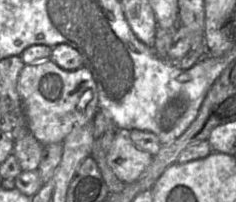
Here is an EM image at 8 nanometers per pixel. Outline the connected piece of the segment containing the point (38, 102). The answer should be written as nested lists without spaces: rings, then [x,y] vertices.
[[[51,60],[25,65],[18,77],[17,91],[29,132],[44,146],[63,143],[76,126],[93,121],[99,110],[97,86],[86,67],[66,71]]]

